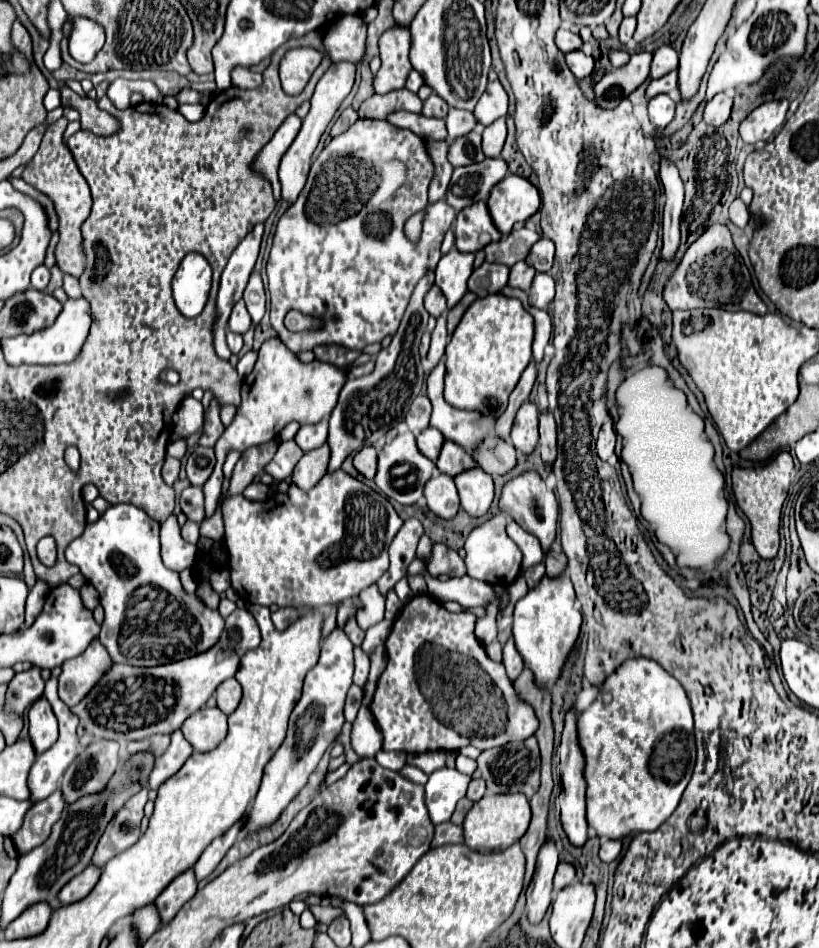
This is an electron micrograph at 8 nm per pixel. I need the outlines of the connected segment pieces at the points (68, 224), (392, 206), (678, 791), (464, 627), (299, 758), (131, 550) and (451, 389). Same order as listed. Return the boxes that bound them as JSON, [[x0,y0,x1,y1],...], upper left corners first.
[[22,116,92,278],[266,118,454,354],[578,658,696,840],[370,594,538,754],[242,628,354,836],[66,504,224,666],[446,294,534,416]]

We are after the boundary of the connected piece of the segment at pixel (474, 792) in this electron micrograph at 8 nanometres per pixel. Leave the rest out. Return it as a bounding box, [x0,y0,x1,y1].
[466,780,486,802]

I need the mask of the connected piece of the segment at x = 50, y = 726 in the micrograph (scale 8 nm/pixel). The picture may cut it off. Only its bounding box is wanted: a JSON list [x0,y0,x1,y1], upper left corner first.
[28,696,58,754]

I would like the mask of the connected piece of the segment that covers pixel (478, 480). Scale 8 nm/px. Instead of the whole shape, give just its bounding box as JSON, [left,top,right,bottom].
[454,468,494,518]

